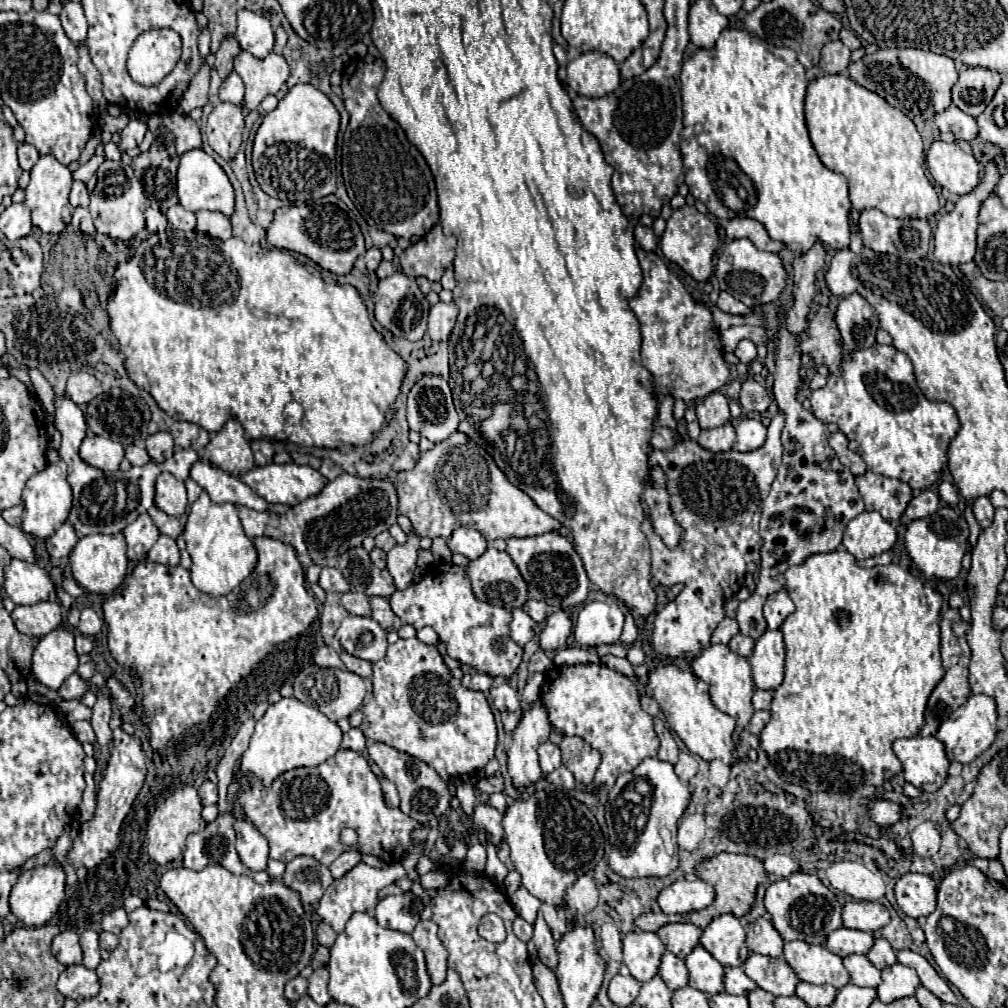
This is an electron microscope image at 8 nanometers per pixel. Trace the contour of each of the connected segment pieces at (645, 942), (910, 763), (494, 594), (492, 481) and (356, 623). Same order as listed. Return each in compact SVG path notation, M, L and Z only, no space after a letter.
M632 930L624 936L624 960L622 964L630 970L630 974L646 982L650 980L660 966L660 958L664 954L664 944L654 932L644 932L644 930Z
M914 736L894 742L894 754L902 762L904 778L920 792L936 792L948 778L950 760L936 736Z
M488 548L480 558L476 560L470 560L468 562L468 578L472 582L472 590L474 590L474 596L478 600L484 600L484 602L490 602L494 606L502 606L506 610L514 610L514 608L520 608L524 606L524 602L528 600L528 588L526 588L526 582L518 570L518 566L512 562L510 554L508 552L500 552L496 548Z
M452 432L444 442L434 444L432 450L420 452L414 470L398 472L396 492L398 512L412 520L420 536L450 538L452 530L468 526L490 542L496 538L538 536L562 528L562 524L550 514L544 514L528 494L508 482L494 458L462 432Z
M346 616L338 628L344 650L368 662L378 662L386 654L386 632L370 616Z

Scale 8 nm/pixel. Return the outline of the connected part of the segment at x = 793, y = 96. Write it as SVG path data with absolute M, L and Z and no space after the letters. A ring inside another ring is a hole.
M726 28L712 50L696 50L694 58L684 62L680 80L686 186L696 200L704 202L712 216L718 220L742 216L756 218L764 224L772 240L784 242L796 254L808 252L816 242L822 242L826 252L850 246L852 234L860 228L850 224L852 204L848 196L848 180L820 162L808 138L804 122L806 78L804 66L796 60L794 50L770 46L744 30Z

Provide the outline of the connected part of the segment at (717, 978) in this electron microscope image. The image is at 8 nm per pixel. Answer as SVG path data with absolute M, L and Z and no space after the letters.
M696 946L692 950L692 954L686 956L686 968L688 968L688 976L690 976L690 986L712 996L724 990L724 966L712 956L708 954L702 946Z

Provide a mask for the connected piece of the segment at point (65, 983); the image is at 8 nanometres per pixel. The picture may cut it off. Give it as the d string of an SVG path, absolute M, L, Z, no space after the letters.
M82 964L68 966L60 978L58 978L58 992L64 994L66 998L72 998L76 1002L88 1000L98 994L96 990L96 972L88 970Z

